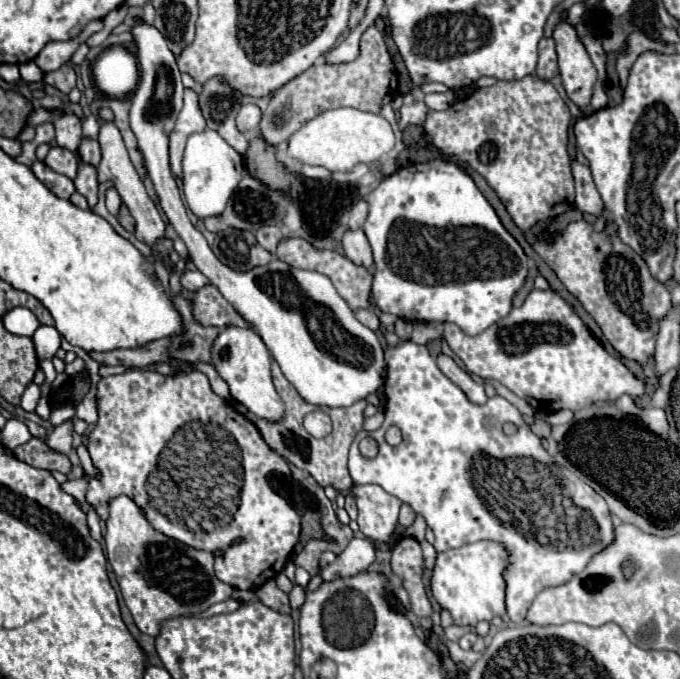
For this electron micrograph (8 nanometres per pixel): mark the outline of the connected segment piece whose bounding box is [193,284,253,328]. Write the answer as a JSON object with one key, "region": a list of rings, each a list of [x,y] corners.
{"region":[[[205,284],[201,290],[195,292],[193,318],[201,326],[253,328],[239,312],[235,312],[235,308],[221,296],[219,288],[215,288],[213,284]]]}

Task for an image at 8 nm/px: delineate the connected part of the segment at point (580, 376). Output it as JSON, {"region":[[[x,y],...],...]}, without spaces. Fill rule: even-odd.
{"region":[[[533,290],[523,306],[513,308],[509,316],[477,336],[467,336],[455,324],[445,324],[443,338],[469,372],[501,382],[537,412],[549,408],[551,412],[565,408],[577,412],[595,400],[617,400],[623,394],[639,400],[645,394],[645,380],[611,356],[553,290]]]}

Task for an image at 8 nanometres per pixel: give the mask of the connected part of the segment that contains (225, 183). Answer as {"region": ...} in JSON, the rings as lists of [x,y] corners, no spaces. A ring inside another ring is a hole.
{"region":[[[205,128],[203,132],[189,136],[183,156],[183,194],[187,206],[197,218],[219,216],[225,210],[225,204],[233,190],[237,188],[243,174],[245,174],[243,156],[237,154],[217,132]]]}

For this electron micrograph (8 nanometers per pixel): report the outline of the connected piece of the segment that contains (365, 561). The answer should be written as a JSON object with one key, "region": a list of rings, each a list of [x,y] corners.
{"region":[[[353,538],[349,542],[349,548],[337,556],[333,564],[323,568],[321,578],[323,580],[335,580],[341,576],[355,576],[363,572],[375,558],[375,546],[369,540]]]}

